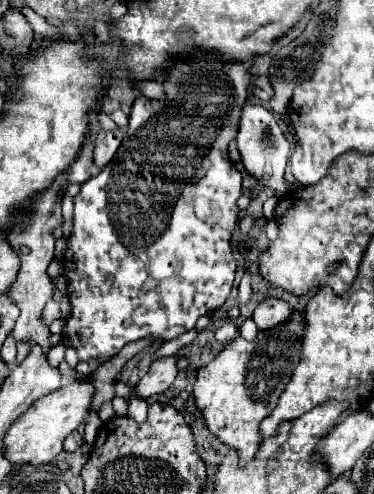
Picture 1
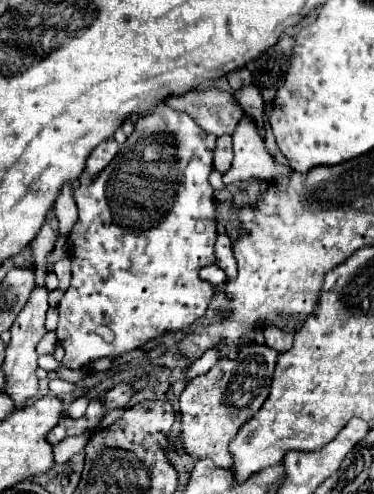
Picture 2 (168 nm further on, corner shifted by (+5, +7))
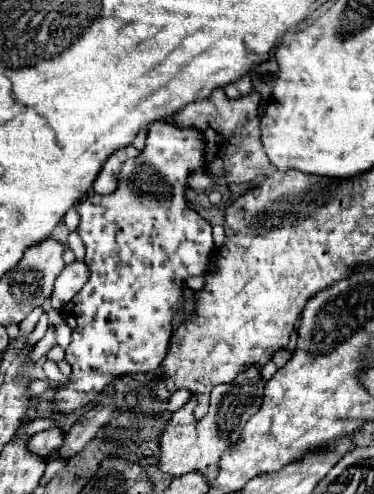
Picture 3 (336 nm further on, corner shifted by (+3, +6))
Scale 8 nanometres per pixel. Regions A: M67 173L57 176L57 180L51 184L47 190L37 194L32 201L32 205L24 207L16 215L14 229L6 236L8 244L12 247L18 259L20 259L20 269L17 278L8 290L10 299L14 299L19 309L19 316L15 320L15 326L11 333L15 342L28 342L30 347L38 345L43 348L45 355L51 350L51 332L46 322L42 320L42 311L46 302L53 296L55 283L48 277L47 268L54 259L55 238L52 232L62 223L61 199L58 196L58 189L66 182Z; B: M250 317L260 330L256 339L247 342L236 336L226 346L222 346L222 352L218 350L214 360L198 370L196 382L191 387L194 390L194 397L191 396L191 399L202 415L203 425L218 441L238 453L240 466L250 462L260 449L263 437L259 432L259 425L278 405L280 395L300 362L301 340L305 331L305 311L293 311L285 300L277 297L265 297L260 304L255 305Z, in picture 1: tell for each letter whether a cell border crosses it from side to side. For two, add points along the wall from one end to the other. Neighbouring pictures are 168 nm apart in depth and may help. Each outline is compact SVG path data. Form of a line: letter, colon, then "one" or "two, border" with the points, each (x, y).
A: one
B: two, border (292, 310), (290, 317), (282, 323), (273, 328), (260, 331)

